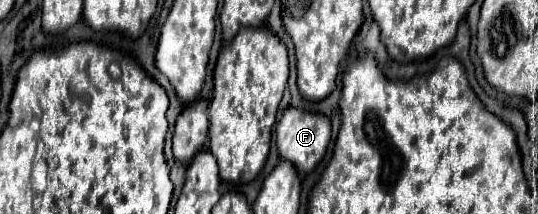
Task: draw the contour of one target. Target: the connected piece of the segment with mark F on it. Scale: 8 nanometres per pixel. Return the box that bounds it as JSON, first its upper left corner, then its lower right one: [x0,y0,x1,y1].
[275,107,331,175]

